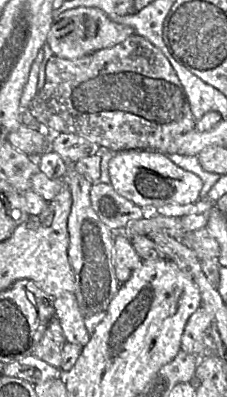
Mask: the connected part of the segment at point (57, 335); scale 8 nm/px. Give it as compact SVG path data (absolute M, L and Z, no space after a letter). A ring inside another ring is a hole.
M53 317L48 322L32 355L45 361L47 364L60 369L62 350L66 343L67 341L59 320Z

